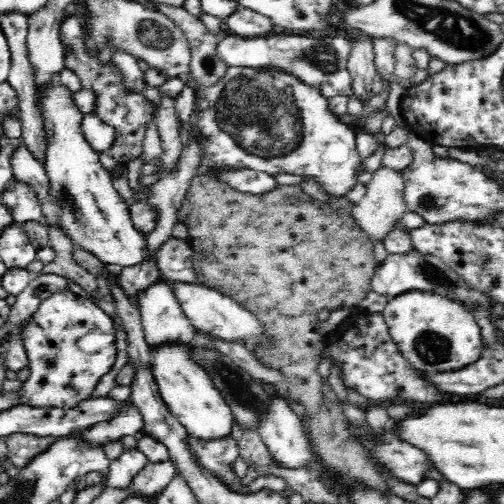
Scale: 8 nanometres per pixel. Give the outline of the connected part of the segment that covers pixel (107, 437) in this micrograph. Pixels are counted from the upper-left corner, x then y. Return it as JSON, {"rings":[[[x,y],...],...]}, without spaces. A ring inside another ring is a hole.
{"rings":[[[128,399],[120,401],[112,418],[97,422],[86,430],[82,429],[88,439],[102,442],[104,445],[108,442],[121,440],[123,436],[134,435],[140,430],[146,430],[143,414],[140,412],[139,406]]]}

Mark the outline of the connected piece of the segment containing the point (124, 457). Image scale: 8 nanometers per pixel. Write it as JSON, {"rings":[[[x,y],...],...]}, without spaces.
{"rings":[[[138,448],[132,450],[124,450],[124,453],[112,460],[109,465],[108,478],[104,488],[110,486],[112,488],[127,489],[132,480],[138,476],[140,470],[148,465],[150,460]]]}

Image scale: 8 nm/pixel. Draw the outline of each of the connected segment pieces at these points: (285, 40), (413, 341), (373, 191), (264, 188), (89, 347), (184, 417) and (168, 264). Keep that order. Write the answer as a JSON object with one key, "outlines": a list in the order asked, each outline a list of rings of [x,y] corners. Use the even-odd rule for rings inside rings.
{"outlines":[[[[275,31],[268,36],[260,36],[255,38],[244,38],[226,32],[223,34],[217,45],[217,57],[224,61],[227,66],[244,66],[250,68],[278,66],[280,70],[291,71],[298,78],[312,86],[319,86],[323,96],[332,98],[333,96],[350,96],[352,94],[352,77],[349,73],[347,64],[352,54],[351,41],[344,37],[325,36],[321,35],[318,38],[313,38],[311,35],[284,35],[281,31]]],[[[410,291],[389,298],[383,310],[388,333],[404,360],[425,374],[460,370],[476,362],[486,347],[480,325],[464,304],[439,294]]],[[[380,167],[373,172],[372,180],[365,185],[366,193],[363,198],[356,202],[356,204],[350,204],[350,200],[344,196],[331,196],[329,192],[323,189],[323,186],[313,179],[305,180],[304,176],[300,175],[302,180],[298,183],[298,186],[307,192],[310,196],[314,197],[318,201],[325,202],[332,209],[344,209],[348,214],[354,216],[357,228],[360,232],[364,233],[364,236],[368,237],[368,240],[373,242],[383,242],[388,236],[388,233],[392,229],[396,228],[400,218],[408,212],[407,202],[404,198],[404,179],[401,173],[398,173],[390,168]]],[[[252,169],[224,172],[220,173],[218,177],[220,181],[228,183],[234,190],[253,195],[271,193],[280,186],[273,175]]],[[[69,289],[44,300],[31,318],[21,334],[31,372],[17,390],[21,402],[32,406],[74,408],[78,402],[92,398],[93,389],[116,362],[113,319],[91,298]]],[[[180,339],[153,343],[150,346],[152,374],[163,401],[172,414],[176,415],[178,422],[185,426],[186,432],[190,431],[196,438],[220,438],[224,434],[230,434],[233,414],[215,385],[210,370],[196,357],[195,348],[196,344]]],[[[170,237],[161,247],[156,260],[161,278],[177,283],[195,283],[193,249],[188,239]]]]}

